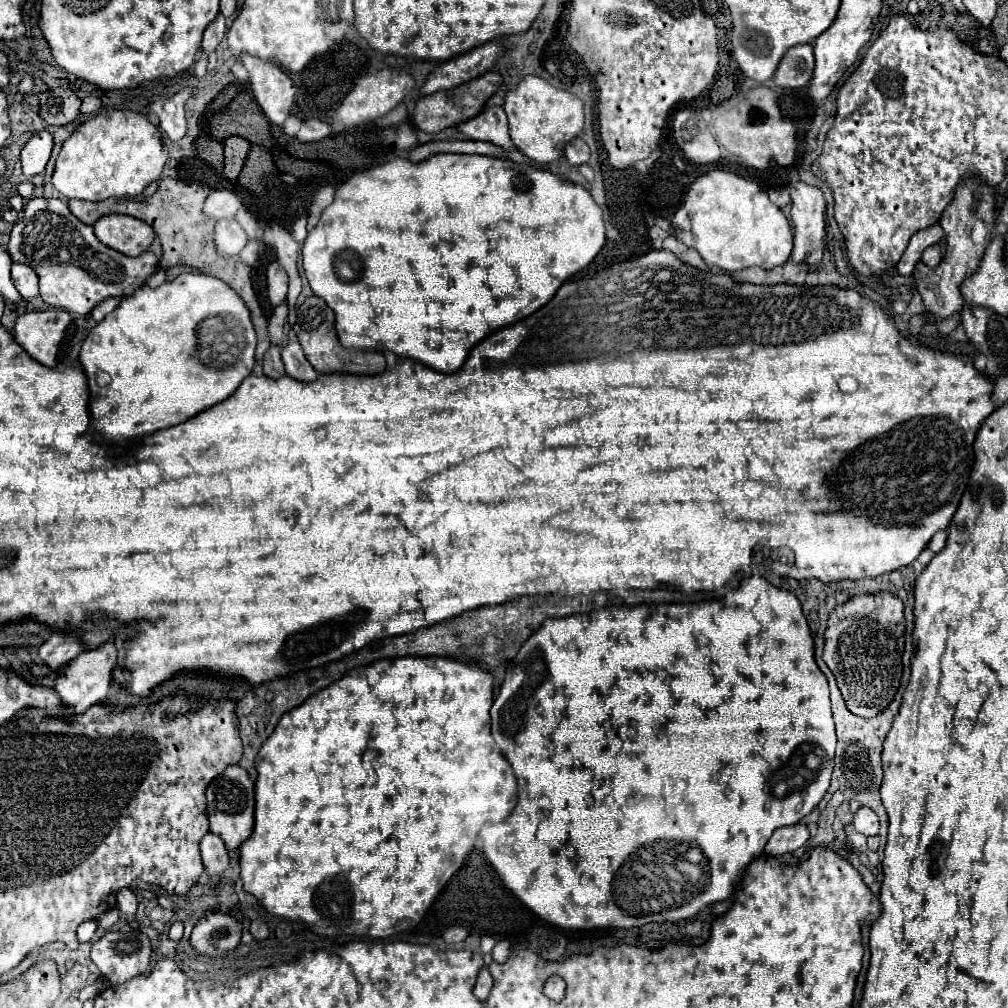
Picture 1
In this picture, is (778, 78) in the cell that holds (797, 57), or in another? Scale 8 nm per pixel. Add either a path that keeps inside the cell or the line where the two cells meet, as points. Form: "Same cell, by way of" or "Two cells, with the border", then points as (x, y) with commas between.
Same cell, by way of (787, 68)

